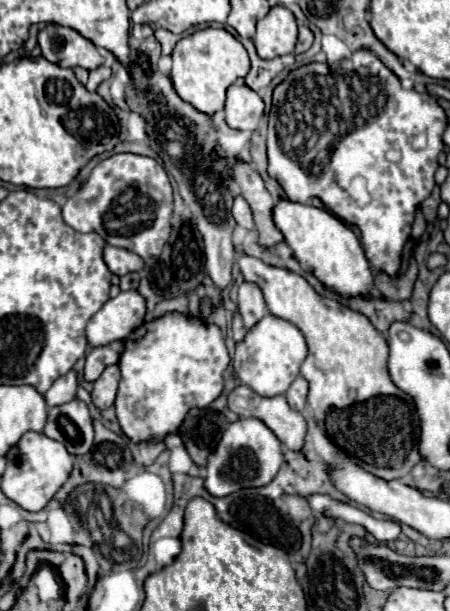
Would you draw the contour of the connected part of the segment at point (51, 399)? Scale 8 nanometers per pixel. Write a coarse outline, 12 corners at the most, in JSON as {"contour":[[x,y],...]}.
{"contour":[[74,370],[44,394],[48,406],[74,400],[78,388]]}

